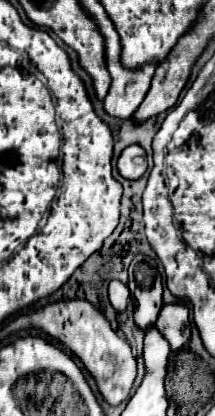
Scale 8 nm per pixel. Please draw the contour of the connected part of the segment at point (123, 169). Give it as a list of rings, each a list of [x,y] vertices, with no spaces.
[[[138,144],[128,146],[128,148],[120,154],[116,168],[118,168],[118,174],[120,174],[122,178],[126,178],[126,180],[138,180],[138,178],[146,172],[146,168],[148,168],[144,148],[138,146]]]

